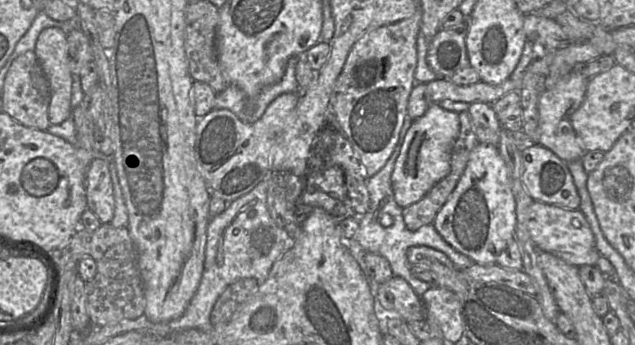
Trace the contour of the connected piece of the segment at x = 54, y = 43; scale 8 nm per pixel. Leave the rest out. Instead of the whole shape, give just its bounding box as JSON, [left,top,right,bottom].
[34,27,72,125]

